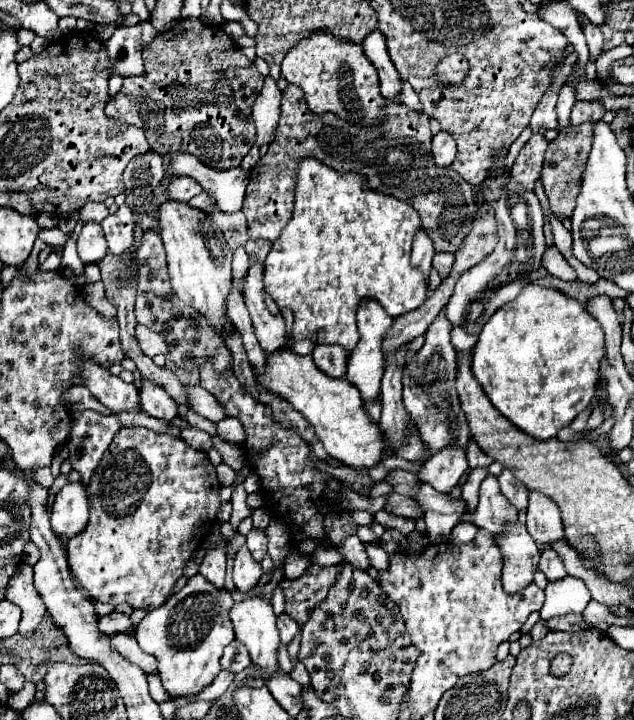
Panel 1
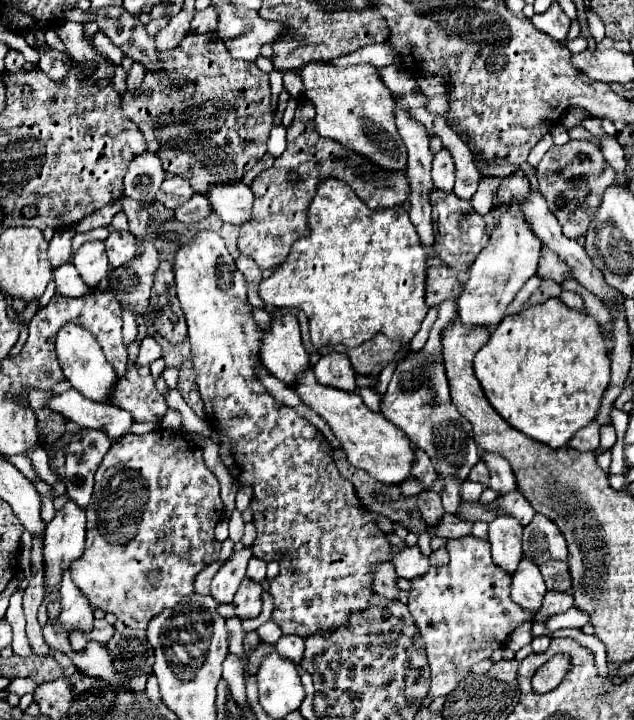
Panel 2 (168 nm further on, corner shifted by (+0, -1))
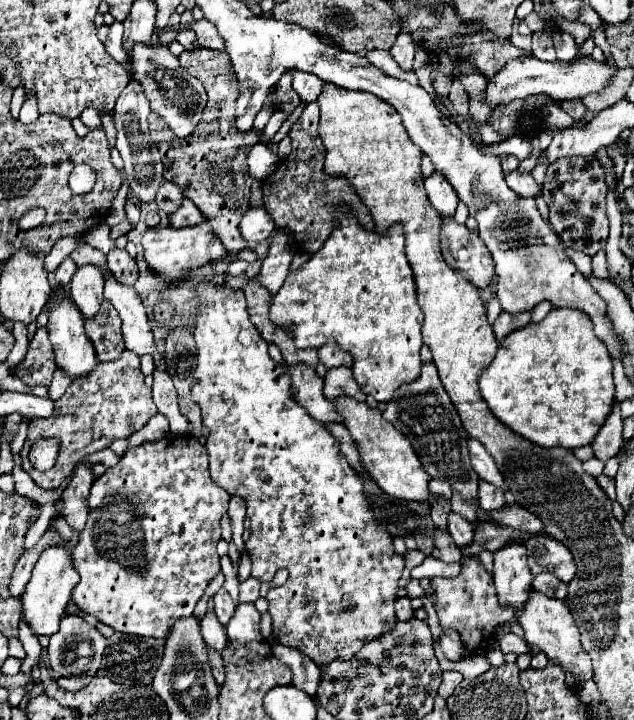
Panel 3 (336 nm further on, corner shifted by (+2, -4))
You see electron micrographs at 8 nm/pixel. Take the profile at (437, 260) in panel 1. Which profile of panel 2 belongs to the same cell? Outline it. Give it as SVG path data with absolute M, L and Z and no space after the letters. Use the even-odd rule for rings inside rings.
M443 300L427 344L419 352L411 352L405 360L397 364L389 388L381 400L381 414L389 422L399 426L417 448L423 448L429 454L431 464L437 472L441 472L443 476L459 476L461 480L467 480L469 470L473 468L473 464L479 462L479 448L473 440L471 424L459 414L459 410L451 402L441 344L445 326L451 324L455 318L457 300Z

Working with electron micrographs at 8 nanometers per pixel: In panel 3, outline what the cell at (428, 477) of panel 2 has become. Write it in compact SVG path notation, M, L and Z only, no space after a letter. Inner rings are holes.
M437 497L437 501L431 505L431 517L435 527L447 529L447 515L451 513L451 505L445 497Z

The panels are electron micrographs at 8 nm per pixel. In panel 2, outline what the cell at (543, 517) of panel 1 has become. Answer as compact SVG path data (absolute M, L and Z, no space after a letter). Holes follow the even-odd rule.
M537 512L535 518L523 528L523 554L535 560L539 566L551 558L567 558L567 544L563 534L559 532L557 524L541 512Z

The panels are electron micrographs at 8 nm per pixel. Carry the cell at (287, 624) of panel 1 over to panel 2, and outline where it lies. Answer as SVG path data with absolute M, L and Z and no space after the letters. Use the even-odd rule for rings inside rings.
M281 636L275 644L277 652L281 656L287 656L291 662L299 664L299 660L303 658L303 638L301 636Z

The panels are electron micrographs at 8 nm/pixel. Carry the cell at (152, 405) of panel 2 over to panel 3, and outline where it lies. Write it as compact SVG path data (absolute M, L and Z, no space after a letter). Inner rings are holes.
M123 351L121 359L97 363L97 367L71 381L67 393L55 401L55 413L47 419L35 417L29 423L29 433L25 439L25 445L21 449L21 467L29 477L43 489L57 489L65 477L69 477L71 469L85 457L95 451L101 451L109 445L103 445L103 439L107 443L115 439L127 439L131 433L139 431L155 413L157 407L151 397L151 389L143 383L143 373L139 369L139 355L133 355L131 351ZM55 437L61 441L57 463L51 471L35 471L27 459L27 453L31 445L39 439Z

